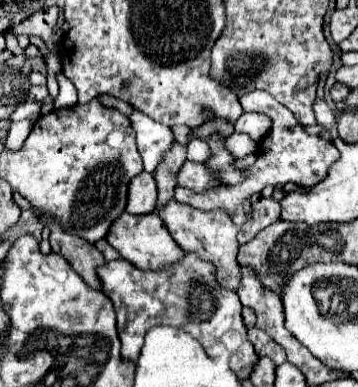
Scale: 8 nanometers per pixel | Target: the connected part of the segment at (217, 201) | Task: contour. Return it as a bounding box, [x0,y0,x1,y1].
[174,89,340,225]

